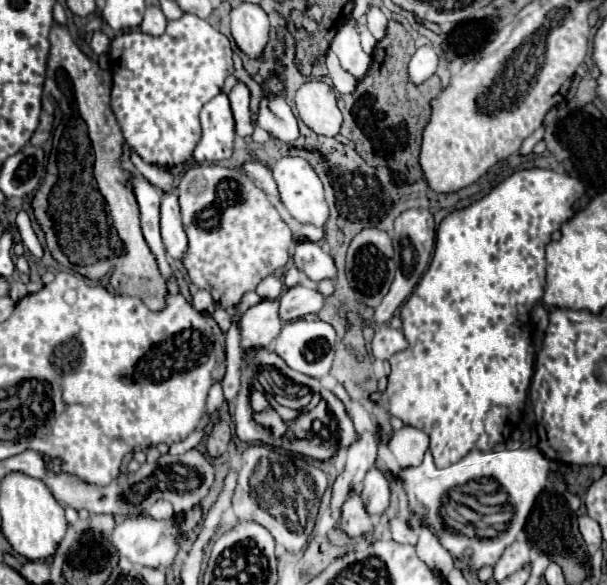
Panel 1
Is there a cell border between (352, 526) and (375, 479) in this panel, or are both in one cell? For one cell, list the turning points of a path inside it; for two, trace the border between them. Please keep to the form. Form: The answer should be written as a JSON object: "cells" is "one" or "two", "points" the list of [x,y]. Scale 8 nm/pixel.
{"cells":"two","points":[[359,491],[361,500],[365,505],[365,510],[367,510],[367,512],[370,515],[372,515],[374,519]]}

